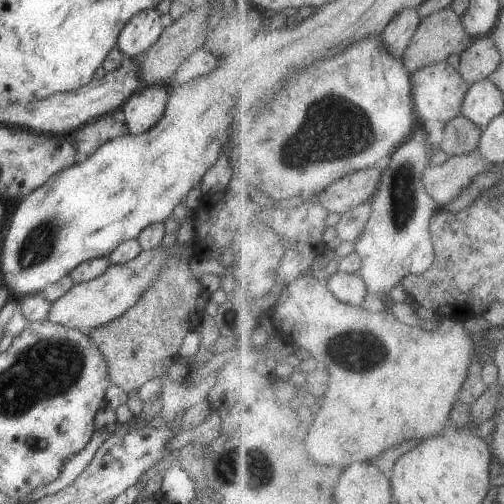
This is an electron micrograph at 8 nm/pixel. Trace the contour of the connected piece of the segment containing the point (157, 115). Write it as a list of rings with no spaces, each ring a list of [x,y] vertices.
[[[148,85],[146,88],[129,96],[120,110],[124,112],[124,120],[129,132],[133,135],[139,135],[150,130],[165,113],[166,103],[168,102],[170,90],[162,85]]]

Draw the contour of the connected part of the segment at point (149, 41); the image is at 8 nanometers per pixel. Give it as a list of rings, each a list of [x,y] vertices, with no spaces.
[[[148,9],[135,14],[117,38],[118,50],[126,57],[137,57],[146,52],[162,34],[164,27],[157,9]]]

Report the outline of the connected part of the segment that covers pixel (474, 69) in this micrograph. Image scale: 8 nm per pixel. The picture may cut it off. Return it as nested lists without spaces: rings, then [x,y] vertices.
[[[492,35],[475,38],[461,57],[461,73],[471,85],[490,78],[502,64],[503,52]]]

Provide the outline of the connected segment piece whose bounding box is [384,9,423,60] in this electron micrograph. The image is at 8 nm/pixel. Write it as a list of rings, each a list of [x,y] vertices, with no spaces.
[[[406,9],[385,30],[385,44],[402,60],[404,60],[406,51],[412,46],[422,21],[419,9]]]

